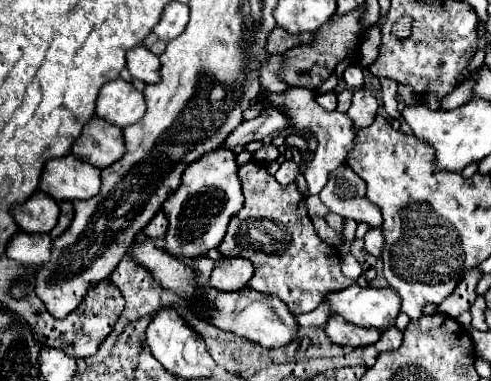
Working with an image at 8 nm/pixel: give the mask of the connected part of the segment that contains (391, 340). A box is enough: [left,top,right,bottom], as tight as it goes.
[375,327,403,351]

